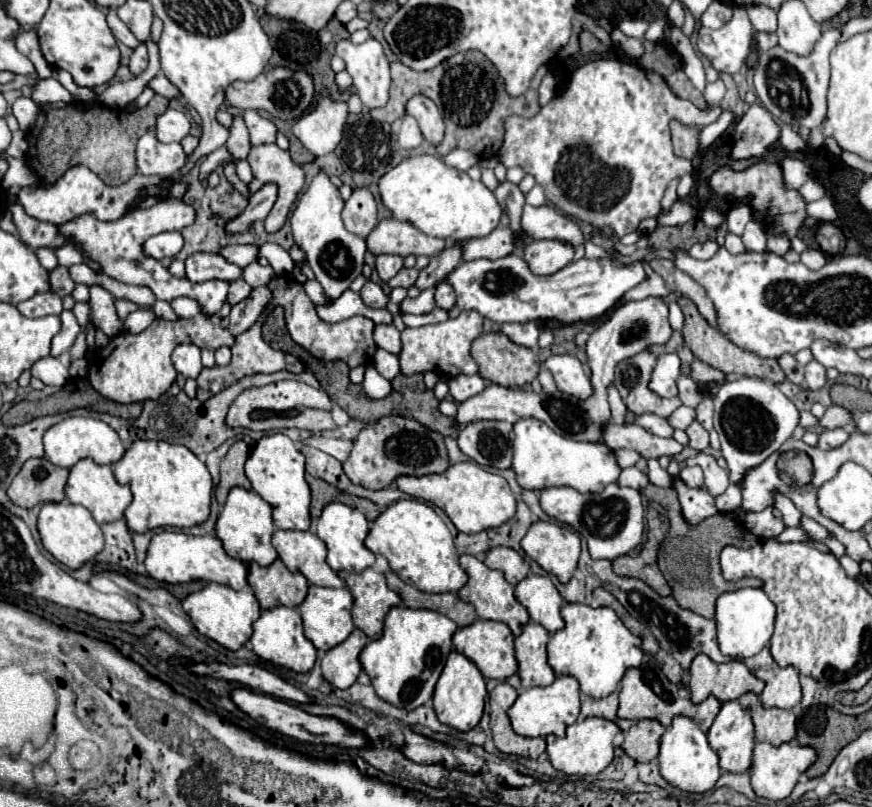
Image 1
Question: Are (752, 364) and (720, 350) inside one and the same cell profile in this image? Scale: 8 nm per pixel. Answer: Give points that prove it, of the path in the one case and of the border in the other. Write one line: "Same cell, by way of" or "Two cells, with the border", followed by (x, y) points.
Same cell, by way of (734, 360)

